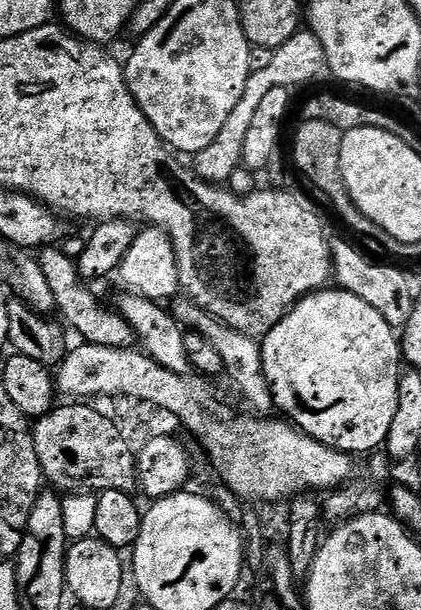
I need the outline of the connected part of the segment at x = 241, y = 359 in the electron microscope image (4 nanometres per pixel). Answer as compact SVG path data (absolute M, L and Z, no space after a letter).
M188 299L177 300L172 309L174 318L185 328L198 331L212 342L220 357L224 360L225 376L232 379L240 389L241 395L252 405L255 414L262 417L271 416L275 412L274 398L271 387L268 385L267 375L263 369L262 350L259 342L253 337L240 333L224 323L207 315L201 307L191 303Z

